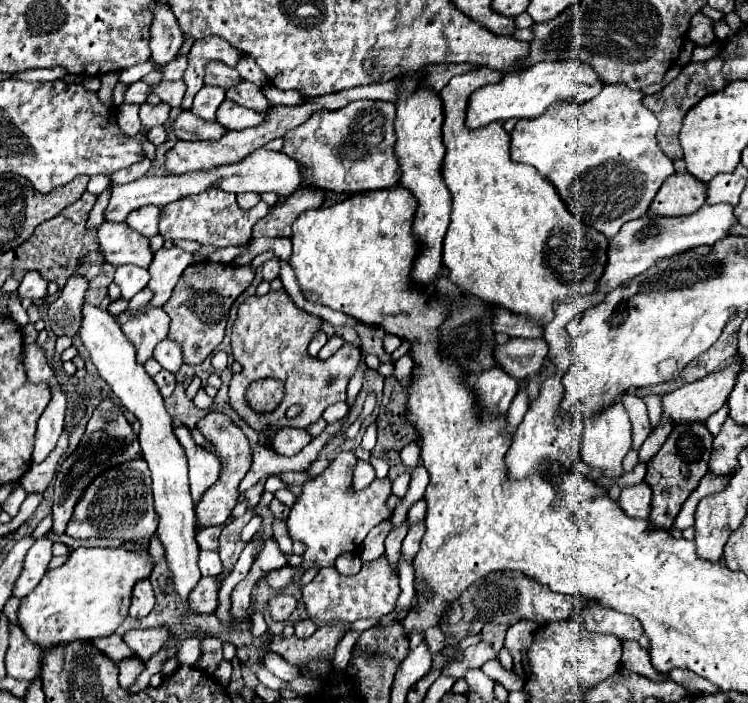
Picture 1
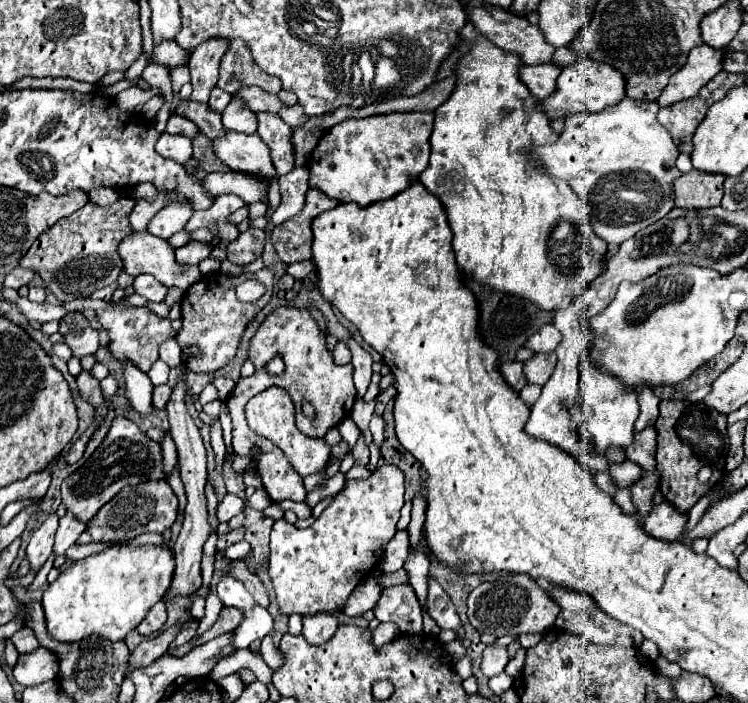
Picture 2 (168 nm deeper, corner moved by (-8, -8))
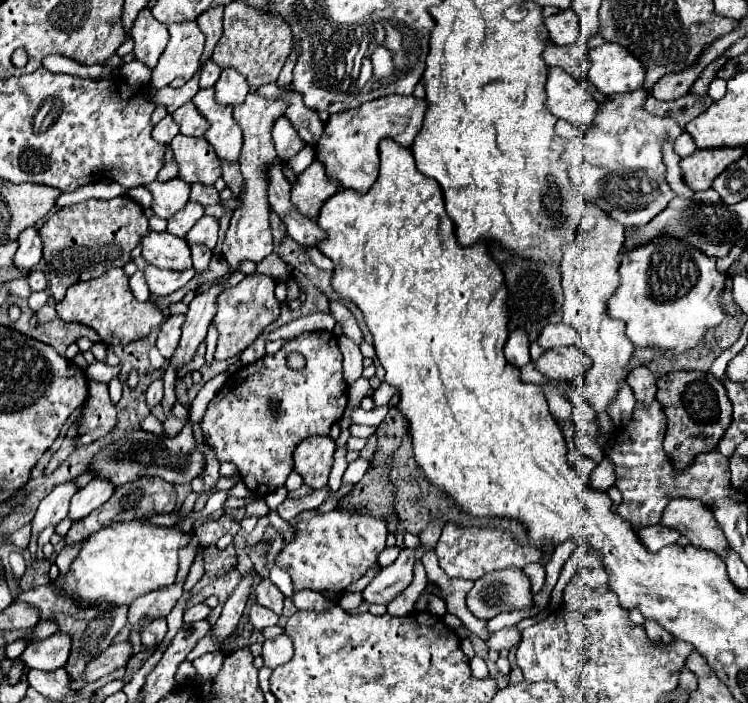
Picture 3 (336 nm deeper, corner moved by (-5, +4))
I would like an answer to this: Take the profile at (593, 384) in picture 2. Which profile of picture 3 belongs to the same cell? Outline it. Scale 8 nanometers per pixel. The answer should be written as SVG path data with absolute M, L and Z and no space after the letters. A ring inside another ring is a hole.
M587 202L581 222L577 226L577 236L571 244L565 244L561 258L563 274L563 322L577 330L581 338L581 348L593 360L591 370L587 372L585 386L581 396L589 400L595 412L605 412L613 402L619 384L627 378L627 364L633 354L633 344L625 336L625 324L613 320L607 314L607 300L619 286L619 256L625 240L625 228L617 224L609 214L601 212L595 204Z

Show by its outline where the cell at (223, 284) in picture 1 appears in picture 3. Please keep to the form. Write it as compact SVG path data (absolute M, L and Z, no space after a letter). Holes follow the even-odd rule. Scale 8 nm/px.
M245 276L237 286L227 288L225 292L219 294L217 298L217 316L213 320L213 324L219 328L219 342L217 342L217 350L215 350L215 360L235 360L249 344L253 344L257 340L257 336L263 334L263 330L275 322L281 314L281 304L277 302L275 294L275 282L271 276Z

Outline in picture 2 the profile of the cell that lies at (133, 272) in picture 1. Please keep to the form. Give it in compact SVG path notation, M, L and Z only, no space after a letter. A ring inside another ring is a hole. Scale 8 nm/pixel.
M148 274L136 276L132 286L134 286L136 294L144 296L150 302L162 302L164 296L166 296L166 292L168 292L168 288L164 284L160 284L154 276L148 276Z

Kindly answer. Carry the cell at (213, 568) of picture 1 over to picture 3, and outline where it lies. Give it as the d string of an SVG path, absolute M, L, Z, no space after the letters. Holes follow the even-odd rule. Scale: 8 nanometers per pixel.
M255 604L255 606L251 608L249 622L251 622L251 626L257 628L257 630L267 628L267 626L275 626L277 620L279 620L279 616L277 616L273 610L269 610L269 608L263 608L263 606L259 606L259 604Z

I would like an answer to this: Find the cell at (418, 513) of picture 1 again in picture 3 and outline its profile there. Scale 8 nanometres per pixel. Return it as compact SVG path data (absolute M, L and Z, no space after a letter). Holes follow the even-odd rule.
M423 592L423 594L429 598L429 612L441 618L441 616L447 612L447 610L445 610L445 602L443 602L441 598L437 598L437 596L431 596L429 592Z

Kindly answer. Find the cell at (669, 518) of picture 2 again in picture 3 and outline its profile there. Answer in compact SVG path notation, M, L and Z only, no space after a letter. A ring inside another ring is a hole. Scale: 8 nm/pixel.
M671 500L663 514L663 526L677 528L689 542L697 548L705 548L717 552L717 556L725 558L729 544L721 526L715 522L713 514L697 500Z

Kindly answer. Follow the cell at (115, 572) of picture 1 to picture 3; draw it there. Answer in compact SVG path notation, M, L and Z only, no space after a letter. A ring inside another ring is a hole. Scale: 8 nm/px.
M147 520L115 522L91 534L65 576L63 590L81 604L131 604L135 598L173 584L177 552L189 544L189 534L177 526L155 526Z

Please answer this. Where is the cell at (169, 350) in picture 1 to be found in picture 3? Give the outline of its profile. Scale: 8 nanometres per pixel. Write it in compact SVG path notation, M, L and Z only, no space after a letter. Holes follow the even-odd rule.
M175 314L175 316L169 316L159 332L159 338L157 338L157 348L159 352L169 360L181 340L181 326L185 322L185 314Z

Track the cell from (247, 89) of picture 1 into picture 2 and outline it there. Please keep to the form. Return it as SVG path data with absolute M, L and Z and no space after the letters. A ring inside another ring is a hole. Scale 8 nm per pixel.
M258 112L258 136L268 144L270 156L274 162L274 168L278 176L288 174L294 168L294 156L292 156L292 132L276 112Z

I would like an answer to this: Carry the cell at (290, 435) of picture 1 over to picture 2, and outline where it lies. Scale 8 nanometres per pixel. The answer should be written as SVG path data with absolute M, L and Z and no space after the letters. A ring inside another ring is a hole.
M282 424L280 428L276 428L272 442L282 448L300 476L322 470L330 458L330 448L324 438L308 438L294 424Z

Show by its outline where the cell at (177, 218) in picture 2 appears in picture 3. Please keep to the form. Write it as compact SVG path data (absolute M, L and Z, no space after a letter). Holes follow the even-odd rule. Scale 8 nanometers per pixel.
M169 180L169 182L153 182L145 184L145 188L153 194L153 212L159 218L171 218L175 212L179 212L187 202L189 202L189 190L191 186L185 184L183 180Z

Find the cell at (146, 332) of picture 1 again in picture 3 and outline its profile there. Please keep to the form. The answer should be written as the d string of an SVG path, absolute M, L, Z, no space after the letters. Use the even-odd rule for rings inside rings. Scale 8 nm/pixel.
M111 268L97 280L73 284L65 298L55 302L57 316L63 322L79 322L93 328L107 344L129 344L147 338L151 328L161 324L165 316L149 302L137 302L129 288L129 276L123 268Z

